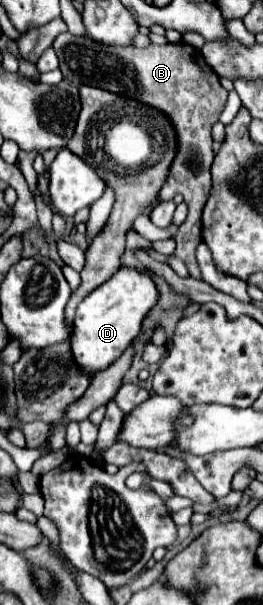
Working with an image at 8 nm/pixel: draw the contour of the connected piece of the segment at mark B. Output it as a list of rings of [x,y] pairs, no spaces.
[[[65,32],[53,42],[53,48],[59,56],[59,70],[65,78],[133,98],[141,104],[147,104],[163,112],[169,118],[169,122],[173,122],[173,128],[177,130],[175,158],[181,158],[181,172],[171,172],[161,190],[161,198],[171,200],[177,192],[183,194],[189,210],[186,220],[179,226],[176,234],[180,240],[177,240],[175,256],[187,264],[191,278],[201,278],[199,266],[195,262],[195,248],[201,242],[201,215],[211,190],[209,170],[215,156],[211,146],[211,126],[219,120],[219,114],[225,108],[229,94],[221,86],[219,76],[213,74],[205,60],[201,60],[201,52],[185,42],[145,48],[105,46],[93,42],[87,36],[73,36]]]

